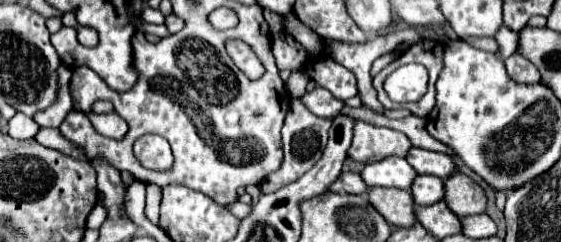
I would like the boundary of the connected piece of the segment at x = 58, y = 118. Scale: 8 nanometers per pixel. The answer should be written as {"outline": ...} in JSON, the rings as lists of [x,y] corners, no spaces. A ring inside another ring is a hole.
{"outline":[[[62,62],[58,66],[56,74],[58,74],[58,96],[56,96],[56,102],[52,106],[48,106],[46,110],[42,110],[40,114],[32,116],[32,120],[38,126],[58,128],[62,124],[62,118],[70,112],[70,106],[72,106],[72,98],[70,98],[70,66],[66,66]]]}

